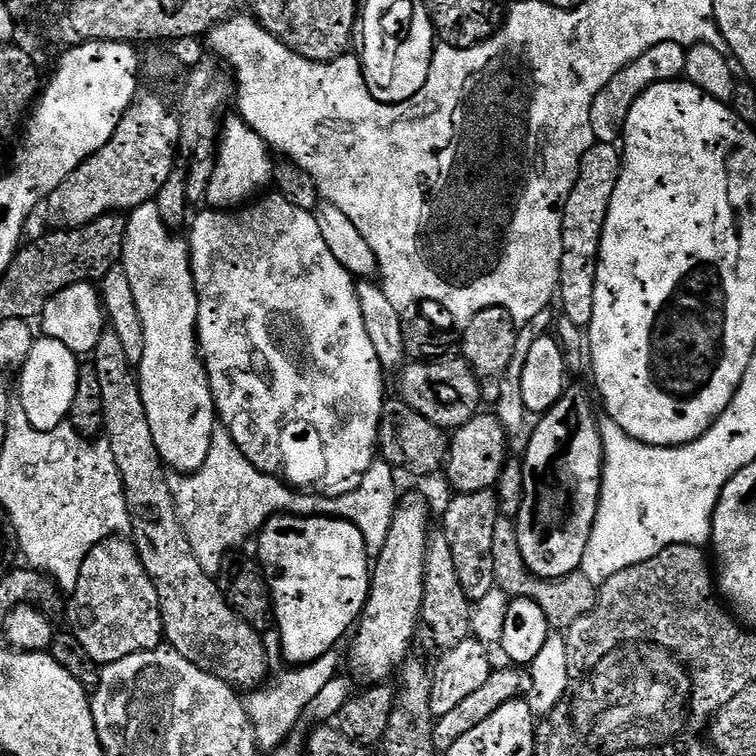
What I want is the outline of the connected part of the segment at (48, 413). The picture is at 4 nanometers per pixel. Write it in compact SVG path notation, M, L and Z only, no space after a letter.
M49 336L33 339L30 358L26 358L24 367L18 372L18 403L22 410L26 410L30 426L34 426L40 432L49 432L59 424L65 423L70 406L74 402L74 394L78 390L78 374L81 367L76 353L66 350L62 342L54 342L54 338Z

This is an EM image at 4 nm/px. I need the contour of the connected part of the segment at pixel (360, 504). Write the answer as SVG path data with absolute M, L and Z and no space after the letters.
M217 430L210 442L210 454L198 471L180 474L171 481L174 502L182 530L198 558L202 570L212 577L219 577L225 556L239 544L255 537L271 516L331 516L333 520L349 520L362 534L369 557L379 556L386 546L392 519L396 513L398 491L397 473L385 462L373 464L372 469L350 494L341 496L315 496L302 492L276 476L258 470L245 458L230 434Z

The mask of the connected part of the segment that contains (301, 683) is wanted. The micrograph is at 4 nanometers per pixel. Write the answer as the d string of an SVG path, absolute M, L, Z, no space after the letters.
M336 654L323 656L312 664L288 666L285 669L285 672L280 672L277 676L275 673L268 683L249 691L243 697L244 709L256 730L257 745L263 751L265 748L268 754L275 753L287 741L284 739L295 730L300 715L303 712L305 715L311 709L314 698L318 698L319 692L326 687L326 682L330 682L341 671L340 660Z

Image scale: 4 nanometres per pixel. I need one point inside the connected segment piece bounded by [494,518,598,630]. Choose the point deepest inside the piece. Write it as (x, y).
(563, 601)

